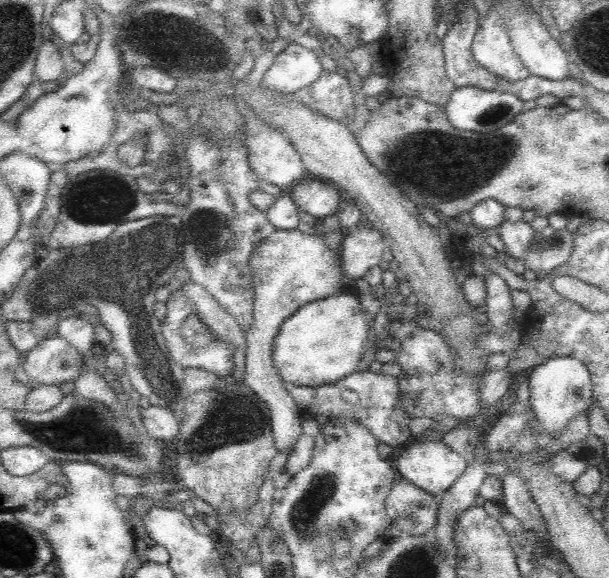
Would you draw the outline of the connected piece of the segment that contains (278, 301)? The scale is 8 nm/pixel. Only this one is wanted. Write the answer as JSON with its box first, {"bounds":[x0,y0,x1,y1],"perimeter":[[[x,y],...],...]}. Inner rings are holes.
{"bounds":[243,229,343,452],"perimeter":[[[275,229],[267,238],[263,238],[255,248],[251,250],[249,256],[249,268],[252,274],[254,284],[254,308],[253,308],[253,324],[249,326],[249,330],[245,331],[246,336],[246,360],[243,373],[244,384],[251,388],[260,400],[265,402],[269,408],[271,416],[271,425],[275,447],[278,452],[289,452],[293,450],[293,446],[297,445],[299,438],[302,436],[303,414],[297,409],[295,400],[286,390],[287,384],[275,369],[273,361],[273,338],[279,332],[279,326],[283,324],[285,318],[289,318],[291,314],[303,304],[313,300],[319,300],[334,294],[337,288],[341,286],[343,278],[343,269],[341,268],[340,255],[338,251],[327,247],[325,243],[324,233],[318,230],[314,234],[305,234],[299,229],[281,230]]]}

